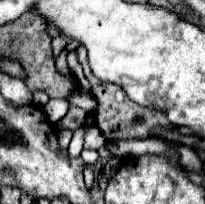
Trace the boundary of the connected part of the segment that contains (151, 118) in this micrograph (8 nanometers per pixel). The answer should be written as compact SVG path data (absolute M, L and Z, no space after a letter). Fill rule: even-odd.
M78 46L78 48L76 48L76 54L78 54L78 62L80 62L80 64L82 64L82 68L84 68L84 74L86 74L88 82L92 84L90 94L92 94L92 98L96 100L96 108L90 112L90 116L92 116L94 124L102 130L102 134L104 134L104 138L106 138L106 142L134 140L134 138L140 138L140 140L144 140L144 138L162 138L162 136L152 136L152 134L150 134L150 132L152 132L152 128L156 128L156 126L170 126L170 124L168 124L168 120L166 120L166 116L164 116L160 110L144 108L144 106L140 106L140 104L132 102L132 100L130 100L130 98L128 98L128 96L126 96L126 94L124 94L118 86L108 84L108 82L100 82L100 80L92 74L92 70L90 70L90 66L88 66L84 46ZM134 118L142 118L142 124L134 126L134 124L132 124L132 122L134 122Z

